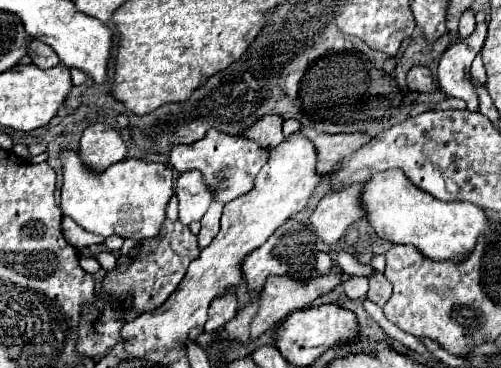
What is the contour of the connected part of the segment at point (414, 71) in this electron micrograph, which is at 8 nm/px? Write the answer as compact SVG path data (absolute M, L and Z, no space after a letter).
M414 65L406 75L406 83L408 83L408 89L412 91L434 91L432 73L424 65Z

